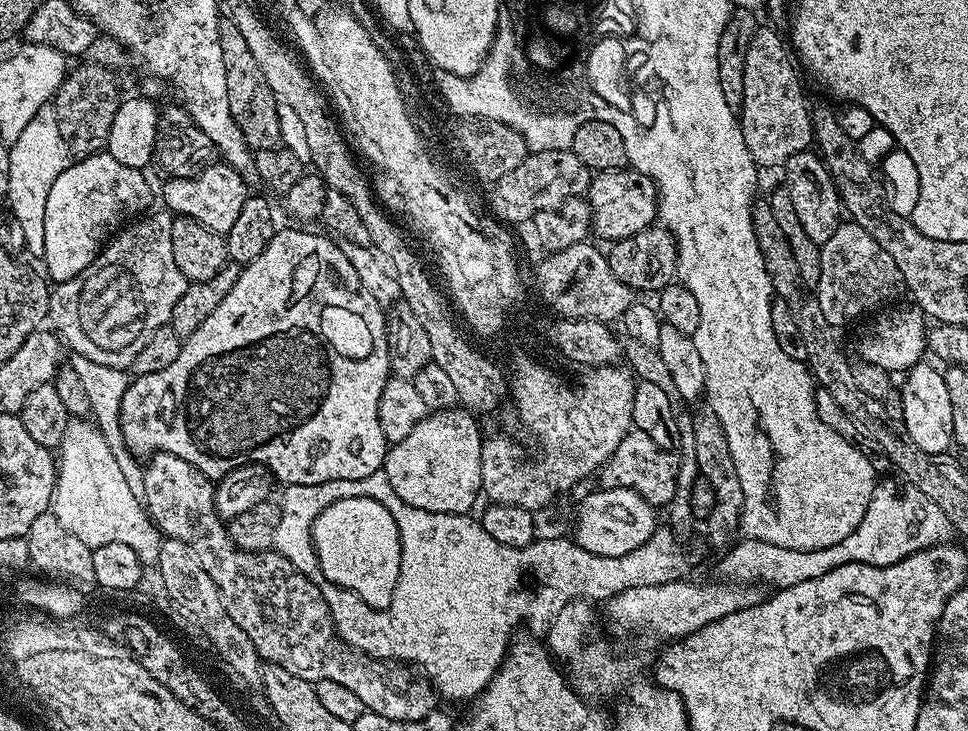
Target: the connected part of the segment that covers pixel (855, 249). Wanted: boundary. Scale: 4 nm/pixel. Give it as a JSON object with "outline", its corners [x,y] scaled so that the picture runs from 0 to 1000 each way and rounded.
{"outline":[[[879,301],[868,306],[861,324],[848,335],[847,346],[848,379],[841,402],[845,408],[850,438],[860,446],[875,447],[874,443],[884,435],[927,412],[924,409],[935,398],[932,372],[925,363],[924,353]]]}

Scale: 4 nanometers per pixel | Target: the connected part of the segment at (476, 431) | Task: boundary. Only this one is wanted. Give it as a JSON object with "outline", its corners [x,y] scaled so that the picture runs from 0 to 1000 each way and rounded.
{"outline":[[[472,555],[454,560],[443,565],[415,605],[404,609],[397,627],[395,644],[403,654],[403,665],[407,665],[407,676],[415,681],[424,692],[432,698],[444,698],[457,703],[483,703],[489,698],[492,683],[497,683],[498,669],[498,610],[500,602],[496,596],[496,585],[492,581],[493,570],[483,560]]]}

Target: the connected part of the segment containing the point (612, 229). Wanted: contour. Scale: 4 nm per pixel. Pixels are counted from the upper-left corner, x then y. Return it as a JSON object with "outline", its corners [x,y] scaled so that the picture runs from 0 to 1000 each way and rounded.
{"outline":[[[652,227],[615,237],[606,254],[605,272],[612,289],[612,317],[627,331],[651,326],[651,320],[659,320],[675,311],[680,295],[678,250]]]}

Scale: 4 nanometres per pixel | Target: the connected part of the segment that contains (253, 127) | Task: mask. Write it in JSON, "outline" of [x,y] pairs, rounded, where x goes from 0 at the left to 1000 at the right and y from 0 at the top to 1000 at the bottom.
{"outline":[[[237,25],[227,30],[227,62],[229,90],[233,90],[233,134],[238,134],[238,156],[250,178],[257,202],[264,208],[290,201],[291,172],[287,167],[287,135],[281,126],[275,105],[262,79],[261,70],[246,36]]]}

